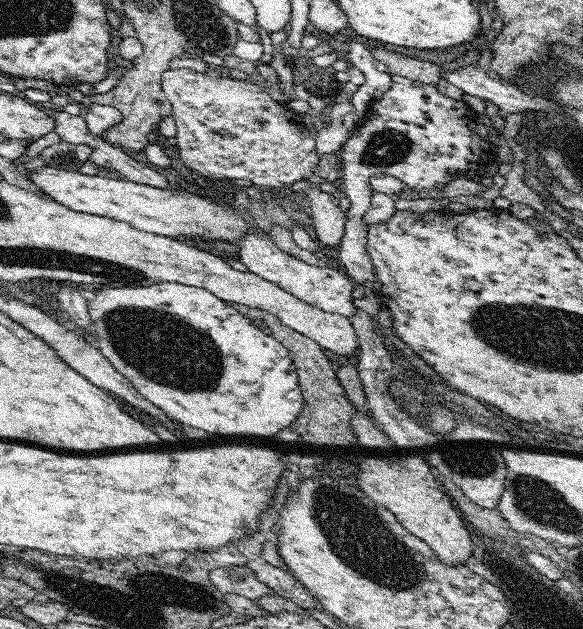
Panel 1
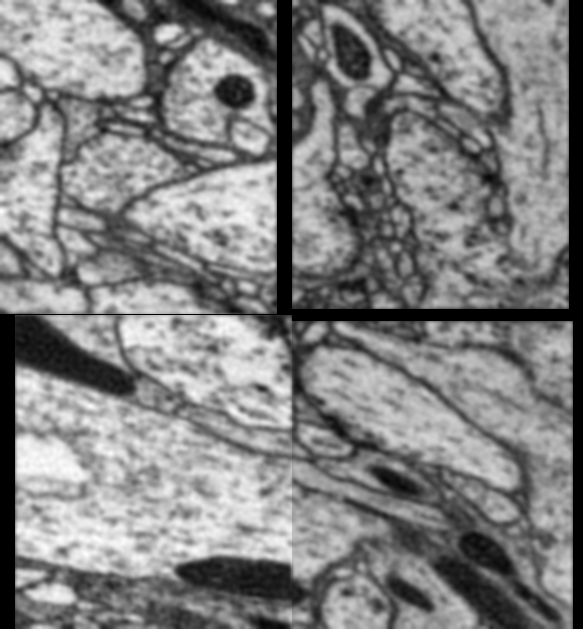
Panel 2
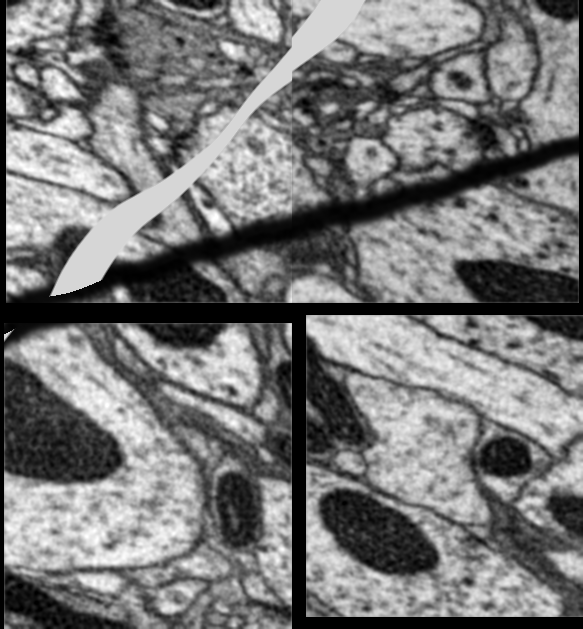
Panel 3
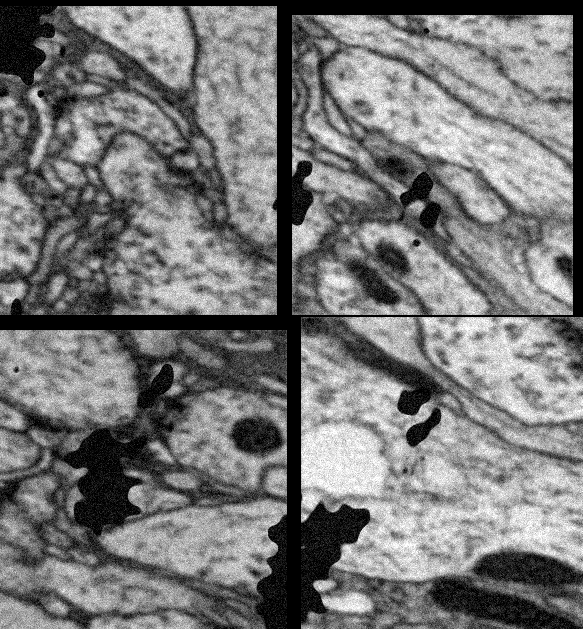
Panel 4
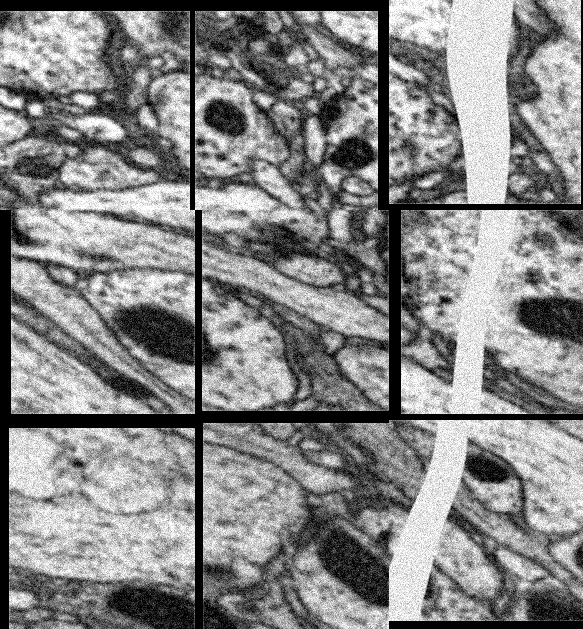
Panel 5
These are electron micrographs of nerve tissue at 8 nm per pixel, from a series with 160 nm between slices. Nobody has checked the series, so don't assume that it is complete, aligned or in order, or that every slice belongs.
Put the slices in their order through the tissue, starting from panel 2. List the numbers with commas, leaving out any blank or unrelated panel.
2, 4, 5, 1, 3

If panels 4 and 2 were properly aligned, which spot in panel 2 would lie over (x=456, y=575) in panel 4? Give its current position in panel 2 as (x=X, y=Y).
(x=164, y=575)

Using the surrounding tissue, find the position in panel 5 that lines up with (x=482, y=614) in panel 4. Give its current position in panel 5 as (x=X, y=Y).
(x=173, y=624)

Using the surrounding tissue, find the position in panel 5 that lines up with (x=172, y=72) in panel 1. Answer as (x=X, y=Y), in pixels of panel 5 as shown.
(x=154, y=77)

